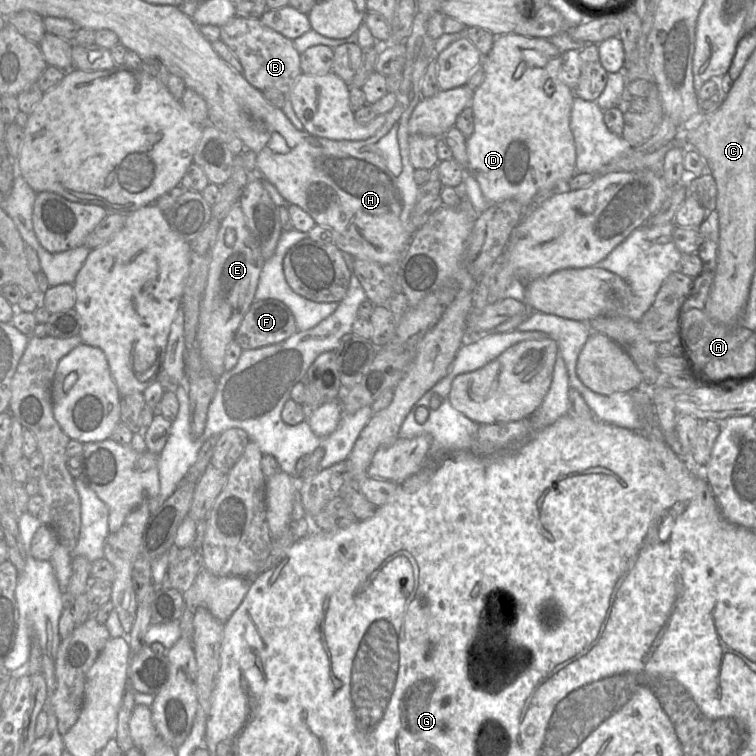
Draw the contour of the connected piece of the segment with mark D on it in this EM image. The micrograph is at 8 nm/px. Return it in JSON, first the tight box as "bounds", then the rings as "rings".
{"bounds":[466,34,576,208],"rings":[[[503,34],[497,36],[491,50],[483,57],[481,66],[484,77],[481,84],[472,94],[470,106],[473,111],[474,130],[467,138],[466,150],[468,156],[468,172],[471,173],[480,185],[481,191],[489,203],[496,203],[505,199],[514,199],[520,202],[524,208],[543,190],[566,189],[567,182],[576,173],[576,151],[574,137],[570,128],[570,113],[574,90],[570,89],[559,78],[562,53],[547,38],[528,37],[519,34]]]}

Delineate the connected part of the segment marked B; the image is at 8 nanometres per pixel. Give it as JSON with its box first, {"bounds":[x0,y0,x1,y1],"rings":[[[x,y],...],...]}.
{"bounds":[220,16,302,97],"rings":[[[235,16],[220,27],[220,39],[231,49],[243,68],[246,80],[260,91],[277,89],[286,97],[297,78],[302,74],[300,54],[293,40],[264,25],[258,18]]]}

